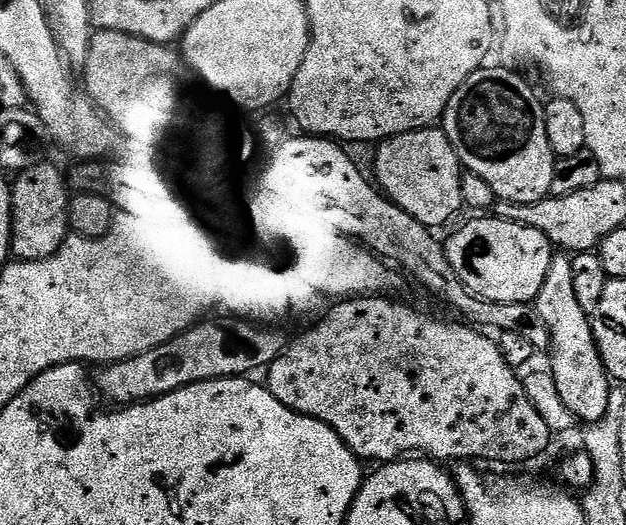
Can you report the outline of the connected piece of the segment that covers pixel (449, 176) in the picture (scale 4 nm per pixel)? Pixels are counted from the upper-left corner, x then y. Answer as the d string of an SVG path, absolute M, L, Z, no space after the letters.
M440 128L417 129L413 133L401 133L376 146L376 184L382 193L407 211L421 225L436 227L445 225L460 209L463 166L448 135Z

